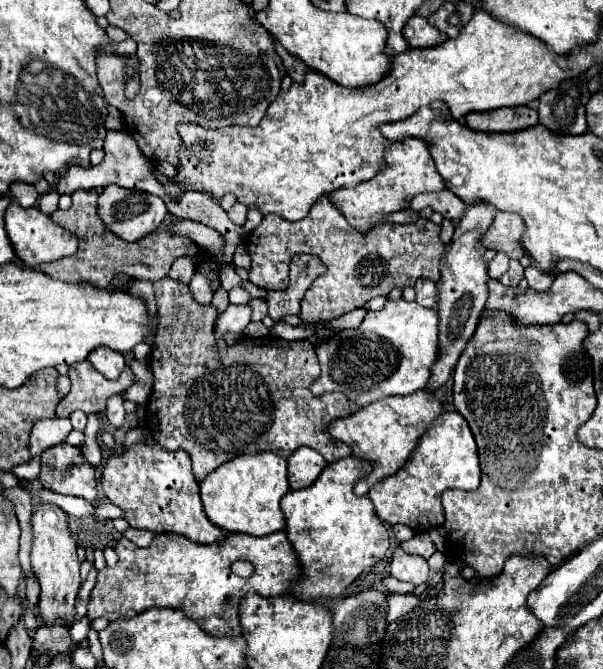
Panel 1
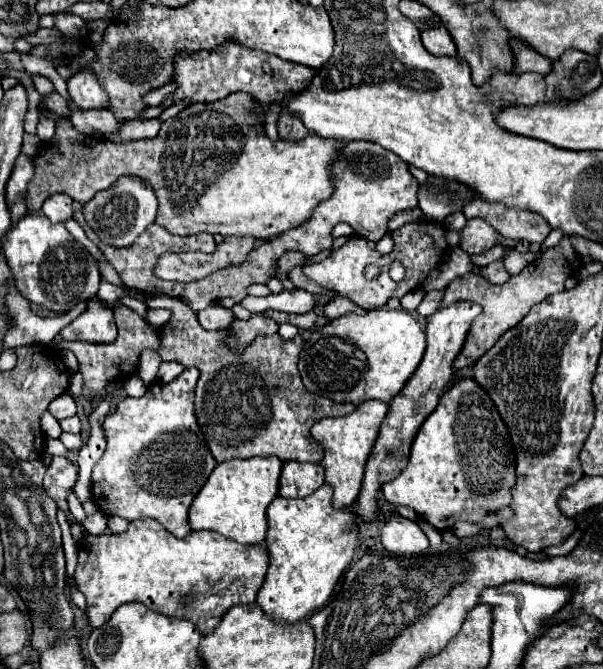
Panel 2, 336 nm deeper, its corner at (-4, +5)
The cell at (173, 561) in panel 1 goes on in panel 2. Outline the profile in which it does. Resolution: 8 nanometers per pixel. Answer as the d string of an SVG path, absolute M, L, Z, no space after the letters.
M136 519L128 525L126 533L120 535L86 535L78 551L78 565L76 565L76 587L84 593L88 605L88 621L92 627L104 625L110 615L124 603L144 603L152 611L190 619L196 623L202 635L212 633L222 615L240 603L254 603L256 595L264 583L266 571L270 565L270 557L264 545L242 545L216 531L192 531L186 539L172 537L156 519Z

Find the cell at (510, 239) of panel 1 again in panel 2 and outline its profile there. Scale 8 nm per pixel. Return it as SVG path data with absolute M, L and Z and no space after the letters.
M468 219L466 227L462 229L460 247L470 255L480 255L492 249L498 243L498 237L498 231L484 219Z

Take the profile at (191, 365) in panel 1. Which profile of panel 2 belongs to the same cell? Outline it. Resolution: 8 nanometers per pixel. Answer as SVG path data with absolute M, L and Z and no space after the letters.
M156 295L146 299L148 307L168 307L172 311L170 321L160 329L160 357L162 361L176 361L184 367L196 367L200 371L198 387L196 387L196 397L194 397L194 411L196 419L200 425L200 431L204 433L204 439L218 463L242 457L270 457L276 455L280 461L310 461L310 463L320 463L324 459L324 449L318 441L312 439L310 427L316 423L322 413L328 413L332 417L338 415L348 415L354 411L352 403L336 403L326 397L318 397L302 385L300 373L296 369L298 365L298 355L302 351L302 337L296 335L292 339L282 339L278 333L268 335L268 337L256 337L252 343L248 343L242 353L236 353L232 345L228 343L230 331L206 331L198 319L196 313L184 305L176 297L168 295Z

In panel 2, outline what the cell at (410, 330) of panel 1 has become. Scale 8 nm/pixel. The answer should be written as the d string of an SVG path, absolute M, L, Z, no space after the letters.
M380 307L380 309L366 311L364 315L356 315L356 313L342 315L334 321L326 323L324 327L312 331L302 347L298 371L300 371L304 387L308 391L328 397L332 401L360 405L368 399L378 399L378 401L390 403L400 393L400 389L408 383L408 379L412 377L416 367L420 365L424 349L426 349L426 333L424 333L424 327L420 325L420 321L416 321L404 309Z

